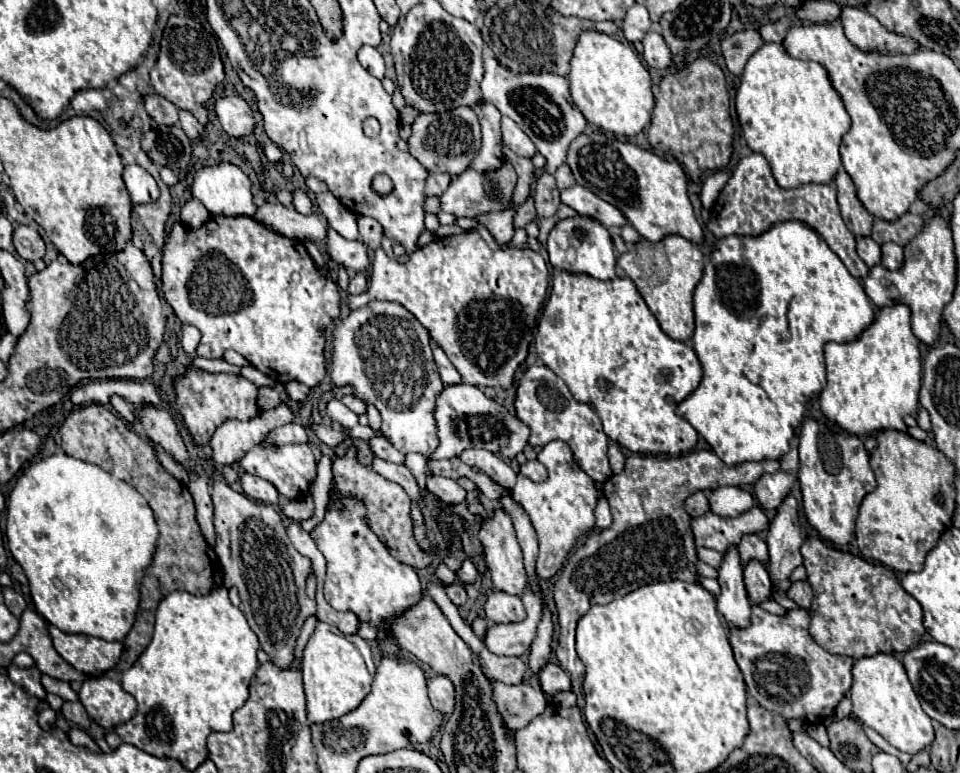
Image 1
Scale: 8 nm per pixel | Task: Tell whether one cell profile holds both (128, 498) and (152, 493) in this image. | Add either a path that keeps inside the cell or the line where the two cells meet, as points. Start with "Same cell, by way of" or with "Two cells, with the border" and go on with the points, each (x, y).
Two cells, with the border (102, 469), (122, 479), (143, 496), (147, 505), (153, 510), (153, 515), (160, 532)

